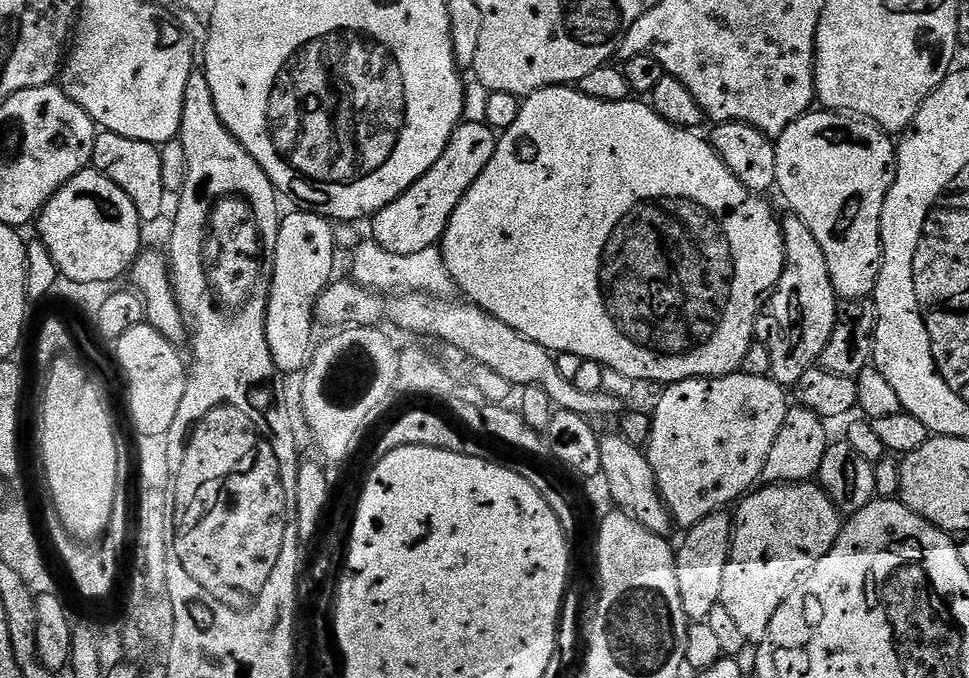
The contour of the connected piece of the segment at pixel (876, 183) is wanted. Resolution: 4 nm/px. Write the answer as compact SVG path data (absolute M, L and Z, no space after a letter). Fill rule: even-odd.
M809 110L803 116L799 116L786 130L782 130L780 136L775 137L776 146L776 188L784 195L784 200L788 203L787 211L794 216L800 216L802 222L806 222L806 230L814 234L818 246L822 246L822 254L826 254L826 270L830 270L830 282L834 286L837 297L840 300L866 300L876 291L876 283L880 277L880 259L884 256L884 249L880 246L880 215L886 194L896 177L896 144L893 137L885 132L883 128L876 127L875 124L857 118L851 114L843 112L833 112L831 110Z

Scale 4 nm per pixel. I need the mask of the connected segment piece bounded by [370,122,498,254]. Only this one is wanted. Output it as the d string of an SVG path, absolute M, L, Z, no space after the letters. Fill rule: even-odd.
M487 123L459 124L446 150L442 150L442 158L438 158L438 162L434 162L434 166L410 186L410 190L371 217L371 239L382 246L382 250L390 250L390 254L418 254L418 250L437 247L458 202L462 202L466 190L474 186L478 174L486 170L486 162L494 158L497 139L497 133Z

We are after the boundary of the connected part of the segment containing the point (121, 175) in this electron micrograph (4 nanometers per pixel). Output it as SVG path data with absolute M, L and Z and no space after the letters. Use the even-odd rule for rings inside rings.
M100 130L96 133L91 167L106 174L106 178L110 178L114 186L122 186L126 198L134 202L134 210L138 210L141 221L148 222L159 218L166 193L162 186L162 158L157 145L138 142L134 138L122 138L122 134Z

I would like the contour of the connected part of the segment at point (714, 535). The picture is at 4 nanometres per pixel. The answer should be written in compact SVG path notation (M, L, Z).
M727 511L710 514L693 528L687 529L680 548L678 544L675 549L678 594L682 594L682 610L686 610L689 621L707 621L710 610L720 604L722 578L726 574L726 562L732 549L732 522L733 517Z

